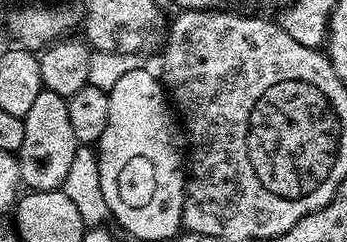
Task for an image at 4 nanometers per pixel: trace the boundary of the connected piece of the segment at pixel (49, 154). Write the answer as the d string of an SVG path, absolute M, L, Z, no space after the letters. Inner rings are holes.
M43 90L36 94L36 102L28 110L28 114L22 117L24 122L24 146L16 153L18 169L22 175L22 184L27 189L36 192L53 192L61 189L62 183L68 178L68 170L72 167L72 158L76 158L80 147L76 134L72 134L72 122L68 122L67 97L60 94L52 94Z

